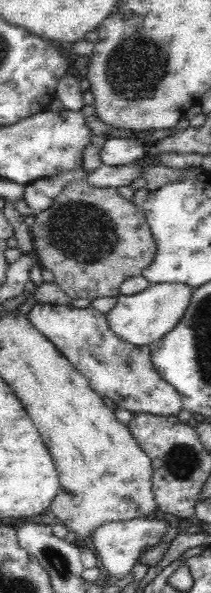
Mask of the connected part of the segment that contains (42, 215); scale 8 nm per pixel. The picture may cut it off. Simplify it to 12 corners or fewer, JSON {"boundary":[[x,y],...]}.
{"boundary":[[72,179],[30,234],[72,299],[118,297],[157,251],[117,188]]}

